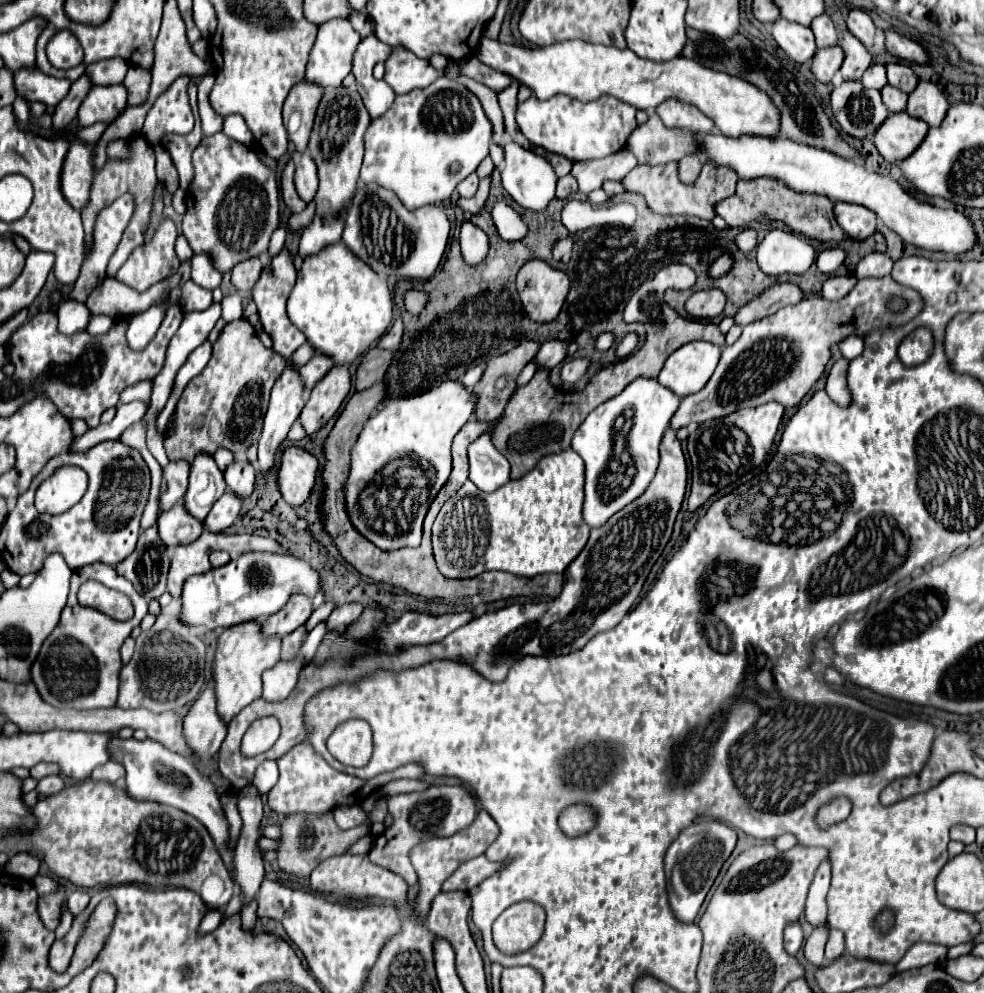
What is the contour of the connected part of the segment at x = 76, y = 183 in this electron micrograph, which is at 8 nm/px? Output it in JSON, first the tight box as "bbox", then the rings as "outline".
{"bbox":[60,140,94,210],"outline":[[[72,140],[60,172],[60,190],[64,192],[64,200],[68,200],[76,210],[86,206],[90,196],[90,184],[94,178],[92,150],[94,146]]]}

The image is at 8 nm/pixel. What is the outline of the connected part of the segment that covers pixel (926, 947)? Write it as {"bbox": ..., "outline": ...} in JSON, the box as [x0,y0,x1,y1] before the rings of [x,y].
{"bbox":[896,944,948,972],"outline":[[[916,944],[906,950],[904,958],[896,964],[898,972],[910,970],[910,968],[920,968],[926,964],[942,964],[946,960],[948,948],[946,946],[932,946],[932,944]]]}

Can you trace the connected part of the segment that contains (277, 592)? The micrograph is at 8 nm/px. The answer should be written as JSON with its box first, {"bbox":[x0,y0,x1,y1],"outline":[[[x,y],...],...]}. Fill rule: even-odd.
{"bbox":[182,552,320,628],"outline":[[[244,552],[228,564],[188,578],[182,592],[182,622],[190,626],[230,628],[242,622],[262,622],[284,608],[292,594],[314,598],[320,592],[320,574],[304,560],[276,552]]]}

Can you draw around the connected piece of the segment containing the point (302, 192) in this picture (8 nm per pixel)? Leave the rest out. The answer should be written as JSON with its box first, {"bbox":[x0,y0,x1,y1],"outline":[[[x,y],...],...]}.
{"bbox":[294,150,318,204],"outline":[[[308,150],[302,154],[300,164],[296,166],[296,174],[294,174],[294,186],[298,196],[308,204],[312,202],[312,198],[316,196],[318,190],[318,176],[316,176],[316,164],[312,162],[312,156],[308,154]]]}

